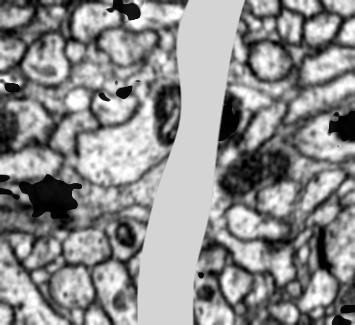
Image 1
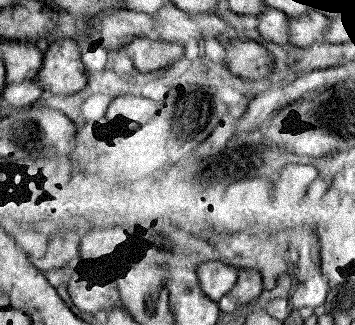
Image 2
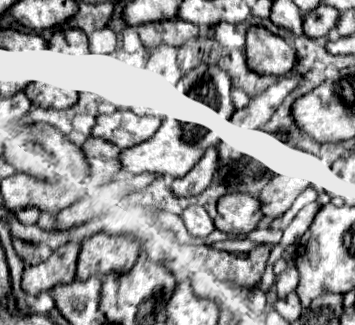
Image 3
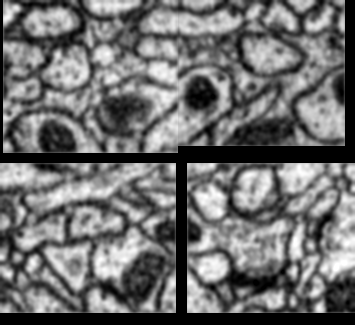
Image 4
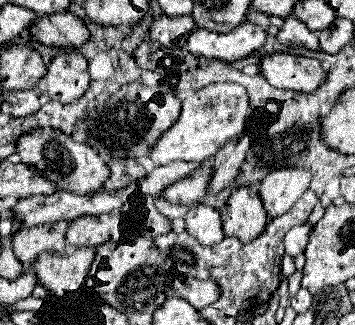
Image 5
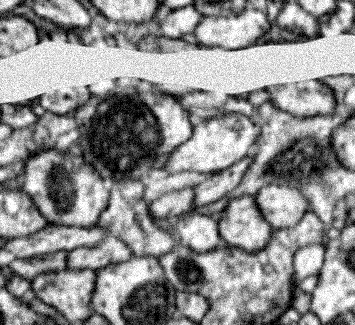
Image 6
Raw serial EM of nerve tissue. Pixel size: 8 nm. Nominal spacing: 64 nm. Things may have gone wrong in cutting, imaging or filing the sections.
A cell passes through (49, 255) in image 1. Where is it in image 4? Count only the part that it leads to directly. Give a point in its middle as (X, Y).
(30, 238)

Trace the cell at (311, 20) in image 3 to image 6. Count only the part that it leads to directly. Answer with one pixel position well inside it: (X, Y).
(335, 27)

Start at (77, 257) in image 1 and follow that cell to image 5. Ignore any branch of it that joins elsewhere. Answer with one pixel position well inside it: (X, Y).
(110, 227)

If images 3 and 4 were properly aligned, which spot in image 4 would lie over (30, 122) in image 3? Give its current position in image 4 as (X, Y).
(46, 102)

